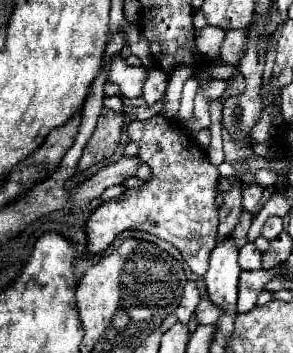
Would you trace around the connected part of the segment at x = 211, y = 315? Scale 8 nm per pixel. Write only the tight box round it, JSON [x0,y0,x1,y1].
[196,299,224,325]

